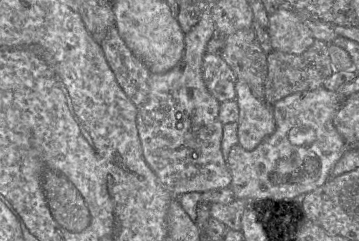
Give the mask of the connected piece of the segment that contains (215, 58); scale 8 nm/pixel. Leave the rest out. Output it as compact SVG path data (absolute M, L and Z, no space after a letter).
M209 53L204 55L202 76L208 91L220 103L235 100L237 78L220 55Z

